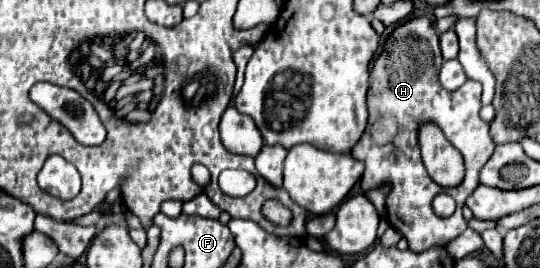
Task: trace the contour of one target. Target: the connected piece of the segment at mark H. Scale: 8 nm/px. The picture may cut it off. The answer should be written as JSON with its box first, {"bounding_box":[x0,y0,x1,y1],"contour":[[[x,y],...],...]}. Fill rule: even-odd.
{"bounding_box":[352,17,494,251],"contour":[[[412,17],[406,23],[398,25],[392,31],[392,41],[388,39],[384,43],[382,53],[372,61],[370,67],[370,87],[368,87],[368,127],[374,123],[374,119],[382,113],[394,113],[398,119],[398,135],[390,145],[374,145],[370,141],[370,135],[364,133],[360,137],[360,143],[352,147],[352,155],[360,159],[366,165],[366,171],[362,175],[360,187],[362,191],[372,191],[380,185],[390,185],[390,193],[386,197],[386,211],[390,227],[400,231],[408,247],[412,251],[424,251],[428,247],[436,247],[436,243],[448,243],[450,239],[464,233],[468,227],[462,217],[462,207],[466,197],[478,187],[480,183],[480,167],[490,159],[494,151],[494,143],[488,135],[488,123],[480,119],[480,93],[482,85],[479,82],[467,80],[456,91],[446,91],[438,81],[442,55],[438,45],[438,33],[428,17]],[[422,119],[436,121],[444,133],[446,139],[462,153],[466,163],[466,177],[460,187],[444,189],[432,179],[428,179],[428,173],[424,171],[424,163],[420,159],[420,147],[418,147],[418,125]],[[438,193],[448,193],[456,201],[456,211],[450,217],[438,217],[432,209],[432,199]]]}

